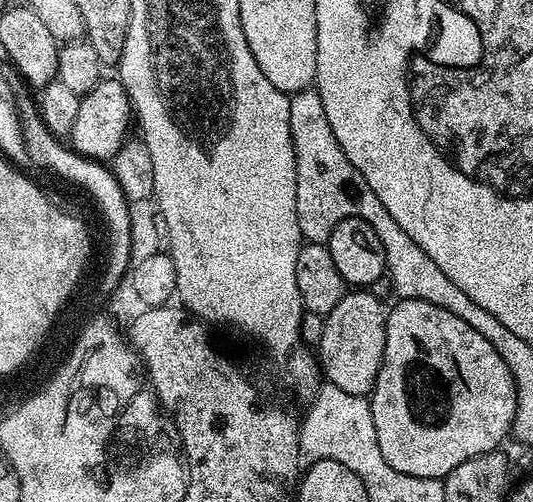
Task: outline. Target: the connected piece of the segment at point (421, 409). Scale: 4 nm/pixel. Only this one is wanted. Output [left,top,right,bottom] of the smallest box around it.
[369,298,517,479]

